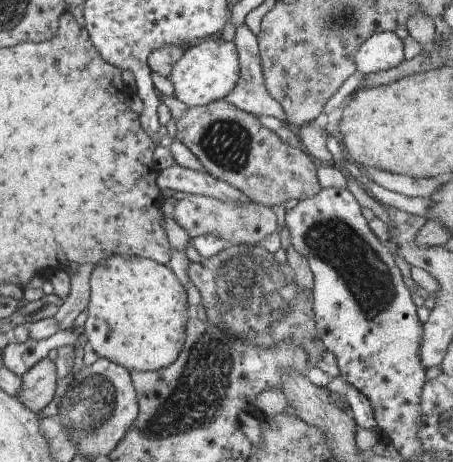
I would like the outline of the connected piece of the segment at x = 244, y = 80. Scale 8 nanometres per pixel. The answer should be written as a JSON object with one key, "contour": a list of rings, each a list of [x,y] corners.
{"contour":[[[241,24],[237,28],[234,39],[235,48],[237,48],[237,56],[239,56],[239,80],[235,84],[235,88],[227,94],[225,100],[229,104],[233,104],[236,108],[244,112],[253,114],[254,116],[272,116],[282,122],[285,122],[285,112],[282,107],[269,95],[264,82],[264,72],[260,51],[258,48],[258,38],[249,30],[247,24]]]}

